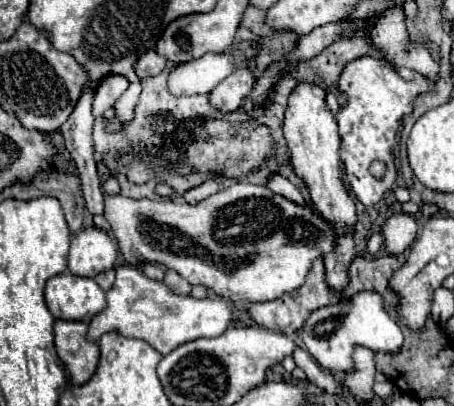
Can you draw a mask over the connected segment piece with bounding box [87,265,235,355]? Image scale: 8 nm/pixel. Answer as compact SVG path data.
M117 267L117 279L107 291L107 307L97 313L89 323L89 341L99 341L107 331L119 331L125 337L135 337L147 341L161 355L171 353L175 347L201 339L219 337L235 321L233 303L223 297L195 299L191 295L173 293L163 281L145 277L135 267Z

